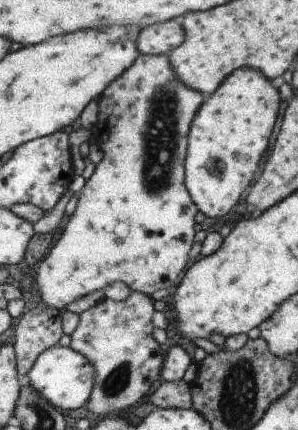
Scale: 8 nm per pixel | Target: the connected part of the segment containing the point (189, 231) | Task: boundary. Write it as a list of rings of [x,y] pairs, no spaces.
[[[140,54],[134,65],[113,81],[102,97],[106,97],[100,105],[102,115],[109,115],[100,129],[105,131],[100,137],[106,139],[100,146],[103,157],[96,165],[94,175],[85,181],[76,211],[69,216],[59,239],[39,266],[34,281],[42,302],[54,309],[67,309],[80,297],[91,295],[96,289],[104,290],[115,282],[124,282],[133,291],[148,296],[160,289],[171,289],[180,281],[184,269],[188,269],[196,241],[196,215],[200,209],[184,179],[185,161],[192,123],[208,97],[178,79],[166,54]]]

